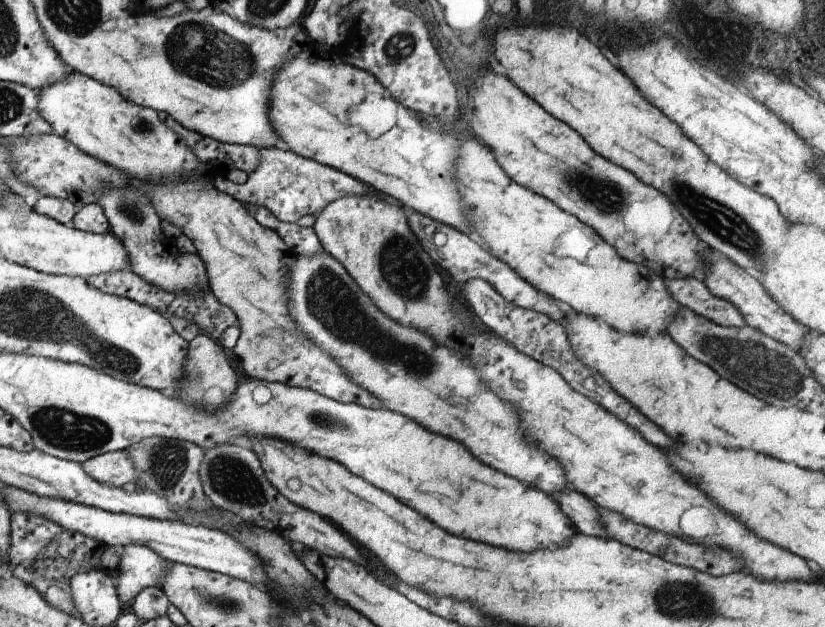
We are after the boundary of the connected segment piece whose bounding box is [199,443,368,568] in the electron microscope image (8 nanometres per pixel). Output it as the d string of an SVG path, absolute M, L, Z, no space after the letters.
M222 444L214 446L212 450L205 450L199 474L203 492L214 506L238 514L240 518L248 520L249 524L277 533L291 544L300 544L303 548L314 549L332 558L347 558L368 568L353 540L339 527L326 518L293 504L276 490L276 486L268 482L258 456L247 445Z

